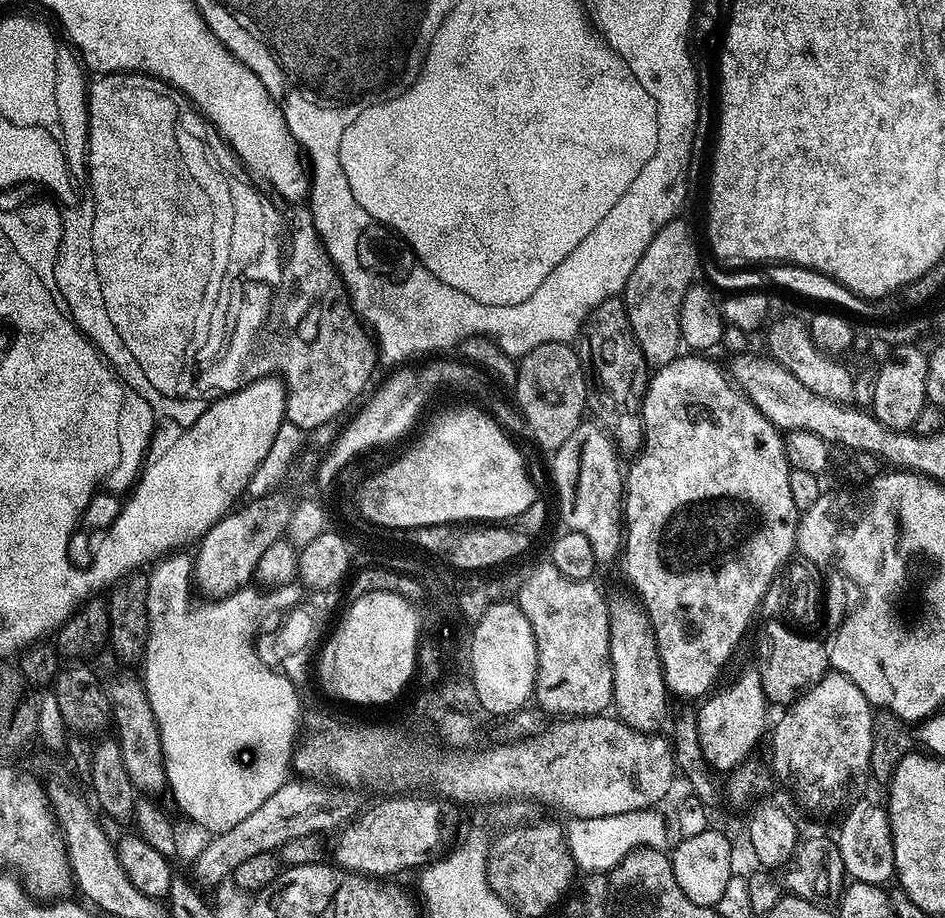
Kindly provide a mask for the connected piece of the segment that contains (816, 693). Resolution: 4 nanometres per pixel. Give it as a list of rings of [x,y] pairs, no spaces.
[[[837,671],[826,673],[792,705],[777,722],[772,734],[772,766],[779,778],[791,784],[800,803],[810,808],[832,810],[844,803],[848,794],[869,779],[870,750],[873,748],[874,710],[862,690]]]

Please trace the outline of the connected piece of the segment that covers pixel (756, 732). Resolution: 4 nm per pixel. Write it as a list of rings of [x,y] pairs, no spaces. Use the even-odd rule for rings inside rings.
[[[756,669],[748,670],[741,674],[740,680],[728,687],[724,692],[717,691],[714,695],[707,697],[704,706],[697,709],[697,730],[699,732],[699,742],[704,758],[705,765],[715,771],[725,770],[730,772],[733,768],[739,767],[745,763],[749,757],[748,754],[757,744],[766,722],[766,710],[768,703],[762,690],[762,674]]]

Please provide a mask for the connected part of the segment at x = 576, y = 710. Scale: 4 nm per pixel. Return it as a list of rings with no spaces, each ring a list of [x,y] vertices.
[[[551,562],[540,564],[532,573],[525,575],[518,593],[518,603],[522,614],[526,614],[526,622],[530,622],[530,630],[534,630],[534,642],[536,643],[536,690],[535,703],[540,703],[548,712],[557,712],[560,718],[575,718],[578,716],[599,716],[609,711],[612,704],[612,659],[610,658],[610,642],[608,641],[608,606],[609,601],[604,600],[600,588],[595,584],[595,579],[571,580],[559,572],[557,566]]]

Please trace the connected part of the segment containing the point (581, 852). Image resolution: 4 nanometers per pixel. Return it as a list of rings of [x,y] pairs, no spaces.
[[[656,810],[614,814],[606,818],[569,819],[566,824],[568,848],[572,852],[577,869],[585,868],[585,873],[608,872],[621,858],[636,848],[665,847],[668,840],[668,828]]]

